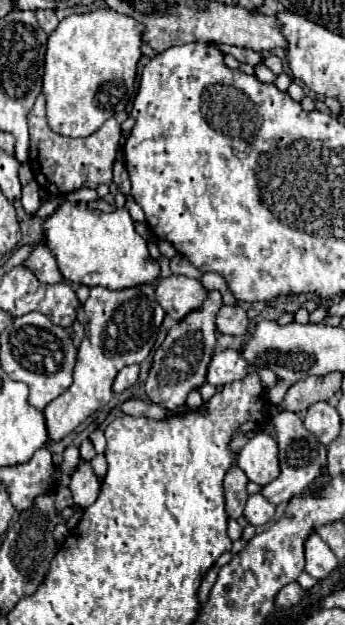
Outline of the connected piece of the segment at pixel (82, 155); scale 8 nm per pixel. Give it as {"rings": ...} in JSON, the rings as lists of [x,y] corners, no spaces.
{"rings":[[[40,94],[36,98],[34,108],[28,114],[28,126],[30,126],[30,168],[34,172],[36,182],[42,190],[54,196],[64,196],[80,188],[96,188],[98,184],[110,184],[112,182],[112,166],[118,156],[120,148],[120,122],[126,118],[126,114],[118,114],[108,118],[100,130],[90,134],[88,138],[66,138],[50,130],[44,114],[44,96]]]}

